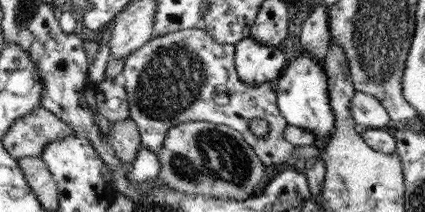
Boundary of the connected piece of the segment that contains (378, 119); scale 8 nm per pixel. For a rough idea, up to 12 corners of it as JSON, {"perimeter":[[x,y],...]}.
{"perimeter":[[356,91],[349,105],[360,130],[381,129],[390,117],[378,99]]}

